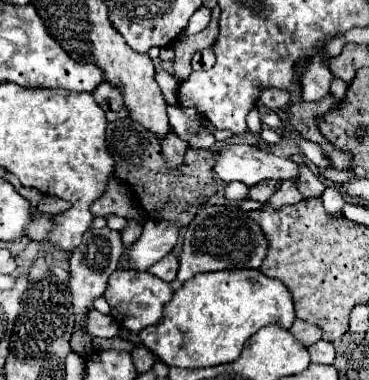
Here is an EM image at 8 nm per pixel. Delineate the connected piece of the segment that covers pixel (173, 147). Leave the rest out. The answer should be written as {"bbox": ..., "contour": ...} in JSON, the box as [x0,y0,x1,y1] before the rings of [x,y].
{"bbox":[162,134,186,170],"contour":[[[168,134],[164,140],[162,140],[162,156],[168,164],[170,170],[176,170],[184,164],[184,154],[186,154],[186,142],[180,140],[176,134]]]}

